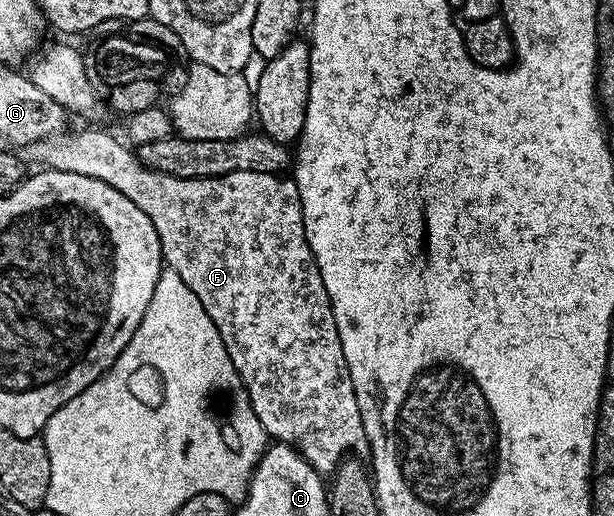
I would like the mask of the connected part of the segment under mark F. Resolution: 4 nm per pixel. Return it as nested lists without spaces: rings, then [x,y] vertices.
[[[77,131],[74,135],[69,134],[53,135],[38,143],[30,143],[27,152],[29,151],[30,157],[42,168],[51,171],[66,171],[67,173],[83,173],[83,177],[95,177],[99,181],[111,185],[111,189],[119,189],[119,193],[123,193],[123,197],[135,201],[135,205],[139,205],[139,209],[143,209],[143,213],[147,213],[147,217],[151,217],[151,221],[155,225],[155,233],[159,233],[161,254],[168,270],[176,273],[177,278],[183,281],[183,285],[187,289],[191,289],[191,293],[195,293],[195,297],[199,297],[203,309],[207,309],[207,317],[211,317],[215,329],[219,329],[219,337],[239,373],[242,385],[247,389],[251,409],[255,413],[258,423],[263,425],[266,436],[270,440],[285,443],[296,449],[323,477],[332,476],[341,460],[350,453],[364,452],[367,444],[363,429],[363,417],[359,413],[359,401],[355,401],[355,385],[351,385],[347,357],[343,357],[343,345],[339,337],[339,329],[335,325],[335,313],[331,309],[331,301],[327,297],[327,289],[323,285],[319,265],[311,253],[311,245],[307,245],[297,182],[291,177],[282,177],[280,174],[267,171],[240,171],[239,173],[220,175],[214,179],[184,179],[162,171],[152,171],[151,168],[143,166],[141,160],[120,138],[117,140],[115,136],[108,135],[105,131]]]

